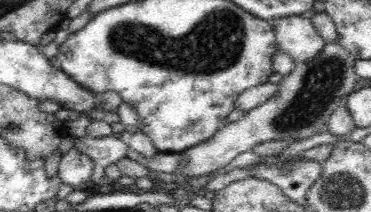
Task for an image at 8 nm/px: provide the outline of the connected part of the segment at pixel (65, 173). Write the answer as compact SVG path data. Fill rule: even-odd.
M72 148L62 155L58 167L58 178L62 185L68 183L74 189L88 183L94 171L94 162L80 150Z

